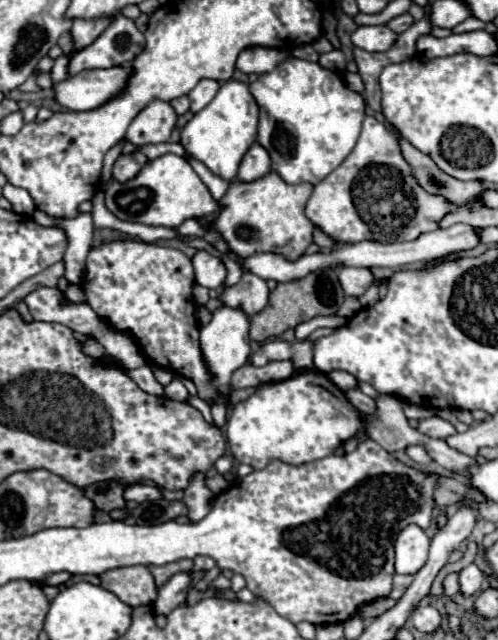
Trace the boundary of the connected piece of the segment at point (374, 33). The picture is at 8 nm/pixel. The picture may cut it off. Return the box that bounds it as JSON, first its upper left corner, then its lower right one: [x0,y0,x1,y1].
[351,24,397,52]

